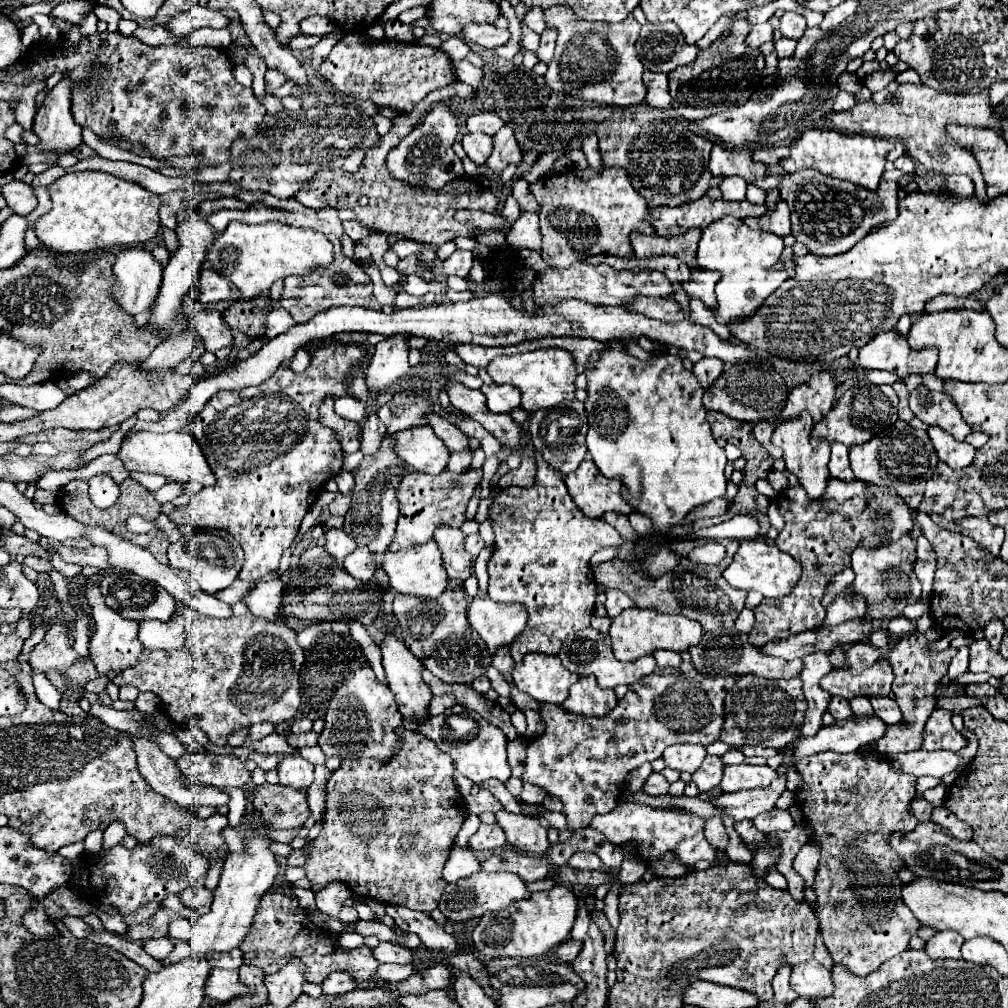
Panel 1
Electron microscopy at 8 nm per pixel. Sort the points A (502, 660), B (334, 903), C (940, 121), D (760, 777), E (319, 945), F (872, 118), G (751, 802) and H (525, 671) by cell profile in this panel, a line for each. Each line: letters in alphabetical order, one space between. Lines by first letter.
A
B
C F
D
E
G
H

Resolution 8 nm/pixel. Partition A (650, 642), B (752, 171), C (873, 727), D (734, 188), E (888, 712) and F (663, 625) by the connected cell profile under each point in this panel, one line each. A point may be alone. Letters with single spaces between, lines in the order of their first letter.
A F
B
C
D
E

